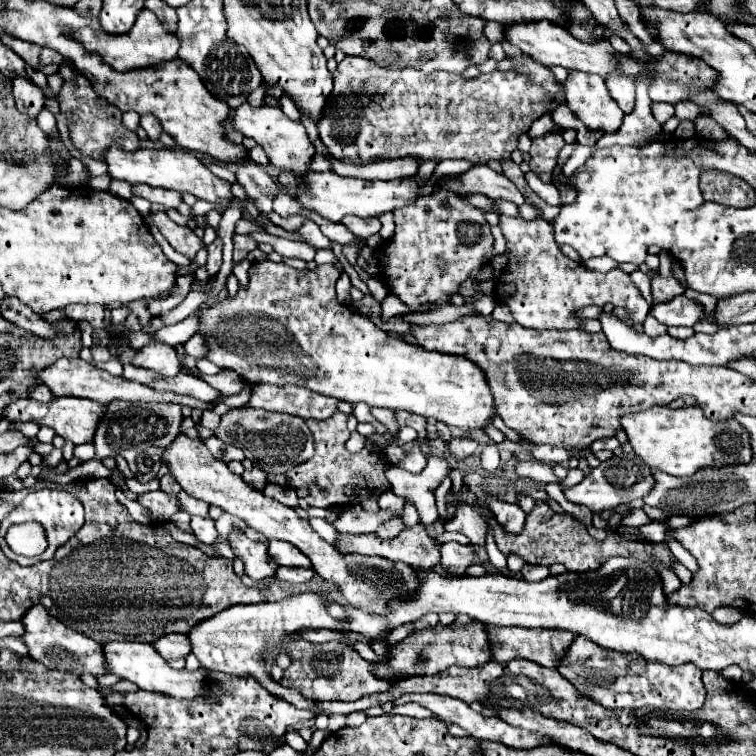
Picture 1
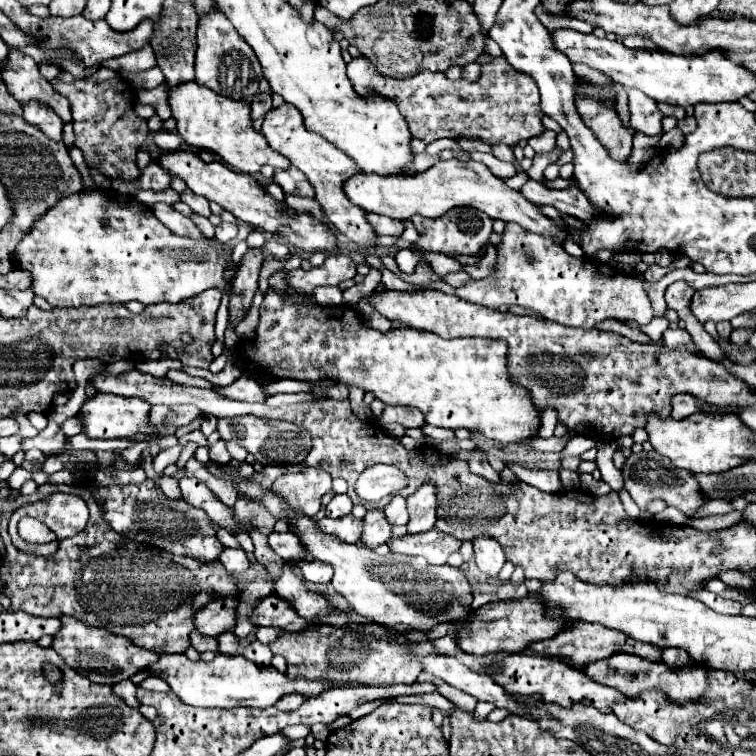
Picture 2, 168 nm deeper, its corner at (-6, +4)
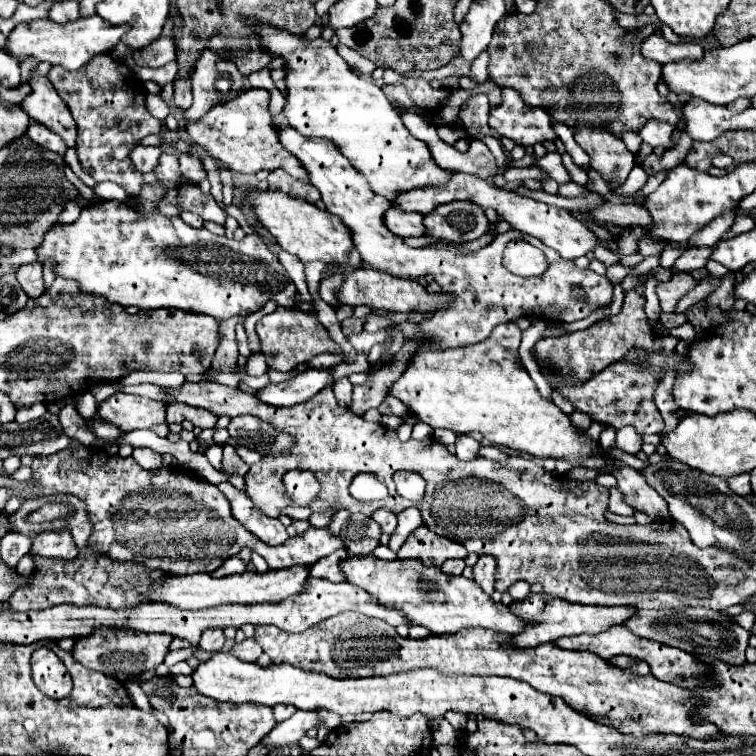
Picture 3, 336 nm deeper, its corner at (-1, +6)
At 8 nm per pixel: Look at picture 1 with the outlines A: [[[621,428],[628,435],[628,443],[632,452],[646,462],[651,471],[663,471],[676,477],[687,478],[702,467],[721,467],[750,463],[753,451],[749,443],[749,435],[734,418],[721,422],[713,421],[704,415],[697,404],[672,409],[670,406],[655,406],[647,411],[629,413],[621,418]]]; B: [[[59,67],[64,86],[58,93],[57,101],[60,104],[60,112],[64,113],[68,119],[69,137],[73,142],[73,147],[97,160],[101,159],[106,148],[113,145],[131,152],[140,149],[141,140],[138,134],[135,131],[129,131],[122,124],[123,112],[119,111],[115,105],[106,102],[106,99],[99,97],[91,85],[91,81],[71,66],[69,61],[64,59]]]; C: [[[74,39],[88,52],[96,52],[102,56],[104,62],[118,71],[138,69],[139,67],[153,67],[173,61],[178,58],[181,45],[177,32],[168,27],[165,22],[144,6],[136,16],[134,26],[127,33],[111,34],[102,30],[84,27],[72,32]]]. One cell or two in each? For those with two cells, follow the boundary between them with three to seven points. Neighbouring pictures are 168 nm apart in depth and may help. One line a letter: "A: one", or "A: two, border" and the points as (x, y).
A: one
B: one
C: one

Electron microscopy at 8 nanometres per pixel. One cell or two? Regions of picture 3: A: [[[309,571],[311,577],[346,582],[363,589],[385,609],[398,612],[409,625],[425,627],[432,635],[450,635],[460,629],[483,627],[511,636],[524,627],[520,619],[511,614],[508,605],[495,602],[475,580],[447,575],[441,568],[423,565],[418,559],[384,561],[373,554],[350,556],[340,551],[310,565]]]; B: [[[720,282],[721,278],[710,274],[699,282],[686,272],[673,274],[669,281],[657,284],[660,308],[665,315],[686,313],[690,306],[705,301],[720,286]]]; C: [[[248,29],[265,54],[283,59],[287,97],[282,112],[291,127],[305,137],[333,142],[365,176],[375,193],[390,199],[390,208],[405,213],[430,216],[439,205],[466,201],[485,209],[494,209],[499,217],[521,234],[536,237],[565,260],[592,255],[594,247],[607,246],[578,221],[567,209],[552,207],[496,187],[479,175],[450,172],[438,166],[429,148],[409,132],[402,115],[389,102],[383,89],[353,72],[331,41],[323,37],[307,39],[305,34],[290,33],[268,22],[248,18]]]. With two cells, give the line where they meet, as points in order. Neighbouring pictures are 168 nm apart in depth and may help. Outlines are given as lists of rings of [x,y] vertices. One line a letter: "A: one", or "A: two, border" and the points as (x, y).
A: two, border (346, 555), (338, 562), (338, 567), (344, 581)
B: two, border (698, 282), (676, 303), (674, 312)
C: two, border (450, 172), (447, 179), (442, 183), (402, 190), (389, 198)

